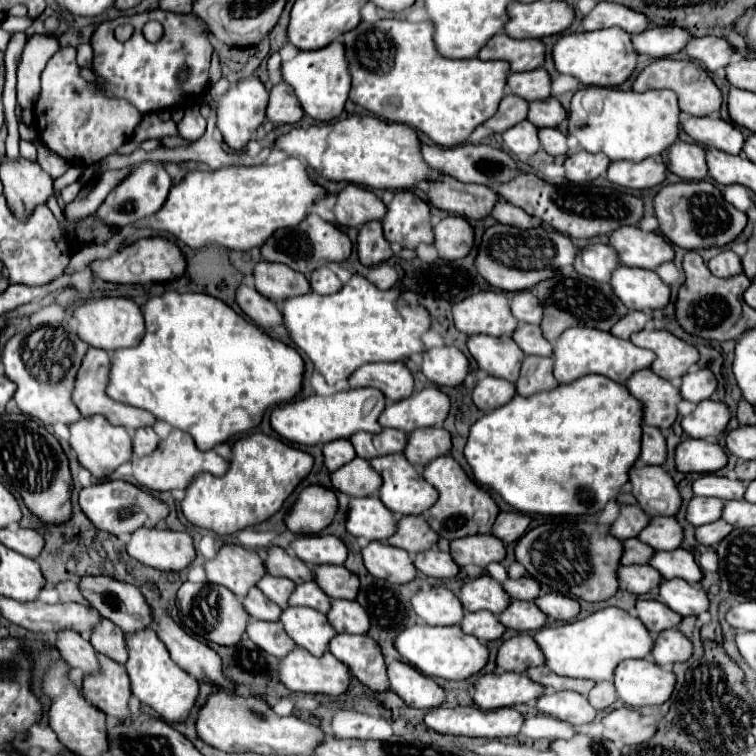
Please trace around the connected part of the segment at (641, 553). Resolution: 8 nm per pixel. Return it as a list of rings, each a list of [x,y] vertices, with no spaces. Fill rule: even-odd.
[[[626,539],[622,541],[624,545],[624,553],[620,563],[622,565],[632,565],[632,563],[646,563],[646,559],[650,559],[650,555],[654,553],[654,549],[638,539]]]

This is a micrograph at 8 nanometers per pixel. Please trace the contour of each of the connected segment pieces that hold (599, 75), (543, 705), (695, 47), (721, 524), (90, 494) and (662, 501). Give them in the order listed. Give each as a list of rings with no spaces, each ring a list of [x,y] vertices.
[[[620,27],[562,35],[554,43],[552,59],[554,59],[554,67],[558,73],[572,75],[582,85],[602,85],[602,87],[622,85],[630,77],[632,69],[636,67],[636,51],[632,49],[630,35],[622,31]]]
[[[554,691],[554,693],[544,693],[536,701],[536,709],[540,713],[552,715],[560,721],[568,721],[572,725],[584,725],[590,723],[590,703],[586,701],[584,695],[576,691]]]
[[[706,35],[706,37],[692,37],[688,41],[688,45],[684,47],[684,53],[702,63],[702,67],[706,71],[720,71],[728,65],[728,59],[730,55],[734,53],[734,47],[724,41],[724,39],[718,39],[714,35]]]
[[[718,519],[718,521],[714,521],[714,523],[696,527],[694,537],[696,537],[696,541],[702,543],[702,545],[716,545],[716,543],[720,543],[730,531],[732,531],[732,527],[730,527],[726,521]]]
[[[126,481],[94,483],[80,491],[78,505],[88,515],[88,519],[94,523],[94,527],[108,531],[112,535],[122,535],[122,533],[130,535],[138,527],[156,527],[168,515],[168,507],[162,501],[154,499],[148,491],[132,483],[126,483]]]
[[[644,465],[630,469],[632,495],[638,499],[642,511],[652,515],[676,515],[680,495],[672,477],[658,465]]]

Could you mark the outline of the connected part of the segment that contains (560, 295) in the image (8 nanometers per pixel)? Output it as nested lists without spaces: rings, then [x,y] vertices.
[[[576,271],[570,275],[562,275],[556,273],[554,277],[540,281],[534,289],[534,295],[538,297],[542,309],[544,309],[544,317],[540,323],[542,335],[554,343],[554,339],[566,329],[566,327],[596,327],[602,331],[610,331],[610,327],[622,317],[626,315],[626,307],[622,305],[622,301],[614,295],[612,287],[608,283],[598,283],[594,279],[582,277]]]

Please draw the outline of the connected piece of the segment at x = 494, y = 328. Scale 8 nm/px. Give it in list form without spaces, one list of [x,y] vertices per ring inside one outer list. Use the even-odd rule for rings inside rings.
[[[480,291],[452,305],[454,327],[466,335],[510,335],[518,321],[510,315],[510,305],[504,293]]]

